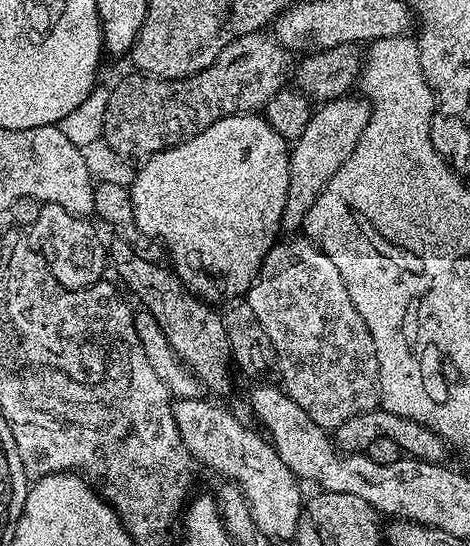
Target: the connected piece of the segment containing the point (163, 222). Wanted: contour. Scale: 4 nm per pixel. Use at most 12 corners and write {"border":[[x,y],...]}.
{"border":[[226,116],[148,156],[144,237],[204,301],[281,232],[288,141]]}

